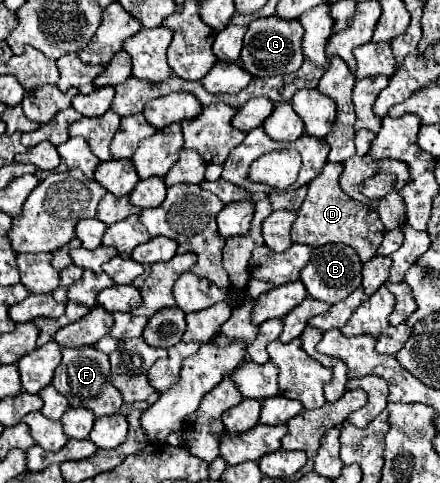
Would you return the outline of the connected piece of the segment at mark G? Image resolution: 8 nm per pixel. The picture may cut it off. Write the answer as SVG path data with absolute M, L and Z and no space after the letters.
M278 16L258 18L246 30L240 60L252 76L278 76L278 74L296 72L304 62L302 34L304 34L304 28L298 20L284 20Z

